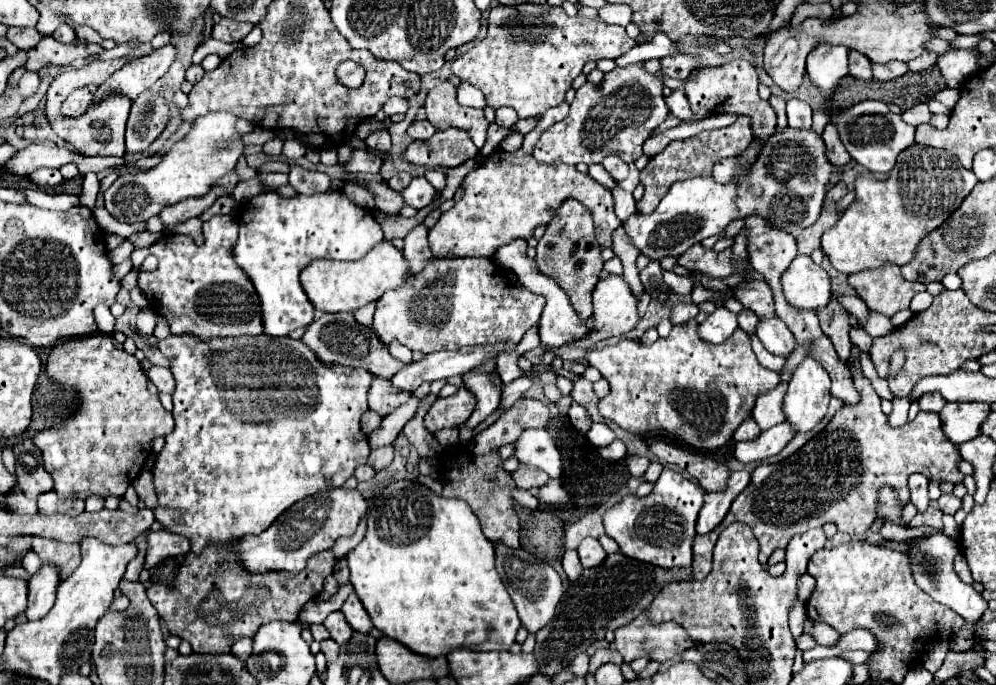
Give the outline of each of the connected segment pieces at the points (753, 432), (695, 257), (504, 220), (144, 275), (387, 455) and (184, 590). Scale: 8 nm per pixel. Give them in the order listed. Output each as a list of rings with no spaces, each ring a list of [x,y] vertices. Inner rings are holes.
[[[749,416],[747,420],[743,420],[743,424],[735,430],[733,434],[733,438],[736,442],[740,441],[751,441],[755,440],[757,436],[759,436],[759,428],[757,428],[757,424],[755,424],[755,420]]]
[[[695,244],[695,248],[689,248],[683,256],[677,258],[681,266],[685,266],[691,272],[699,272],[707,278],[727,278],[733,274],[732,249],[725,252],[707,250],[701,244]]]
[[[563,102],[559,108],[551,108],[543,114],[533,132],[525,134],[523,146],[517,152],[495,150],[489,154],[481,166],[469,172],[461,184],[463,198],[445,214],[441,214],[439,222],[429,230],[429,246],[437,256],[487,256],[497,252],[501,246],[511,240],[523,238],[529,240],[533,236],[535,226],[547,224],[559,204],[567,198],[575,198],[583,202],[595,222],[595,238],[607,248],[611,246],[611,232],[621,226],[621,220],[613,210],[611,192],[591,180],[589,174],[581,174],[575,166],[569,164],[539,164],[533,158],[533,148],[539,136],[553,124],[567,116],[569,104]]]
[[[213,216],[203,224],[203,244],[197,244],[185,234],[165,234],[147,250],[135,248],[131,254],[133,268],[139,272],[137,286],[147,296],[149,308],[167,320],[171,334],[187,334],[199,340],[263,334],[255,286],[231,256],[237,234],[239,222],[235,216]],[[147,254],[157,256],[159,260],[159,266],[153,272],[141,270]]]
[[[383,446],[383,448],[371,450],[367,464],[371,464],[371,468],[375,468],[375,472],[379,472],[379,470],[387,468],[393,462],[393,454],[395,454],[393,446]]]
[[[237,544],[209,546],[201,554],[187,554],[185,564],[179,568],[179,574],[175,578],[173,588],[163,586],[163,584],[153,584],[147,590],[147,596],[149,596],[151,604],[157,608],[159,616],[165,620],[169,632],[173,636],[179,636],[181,640],[187,640],[191,644],[193,652],[199,652],[199,654],[229,654],[231,646],[239,638],[243,638],[243,636],[253,638],[255,632],[263,624],[267,624],[271,620],[287,620],[287,622],[297,620],[301,608],[309,600],[313,600],[313,592],[315,592],[315,598],[317,598],[317,594],[323,590],[323,580],[325,580],[325,576],[329,576],[333,572],[333,566],[337,562],[335,554],[331,550],[327,550],[327,552],[321,552],[321,554],[313,556],[309,560],[307,568],[299,574],[291,574],[291,572],[249,574],[247,570],[243,570],[239,566],[235,556],[237,556]]]

